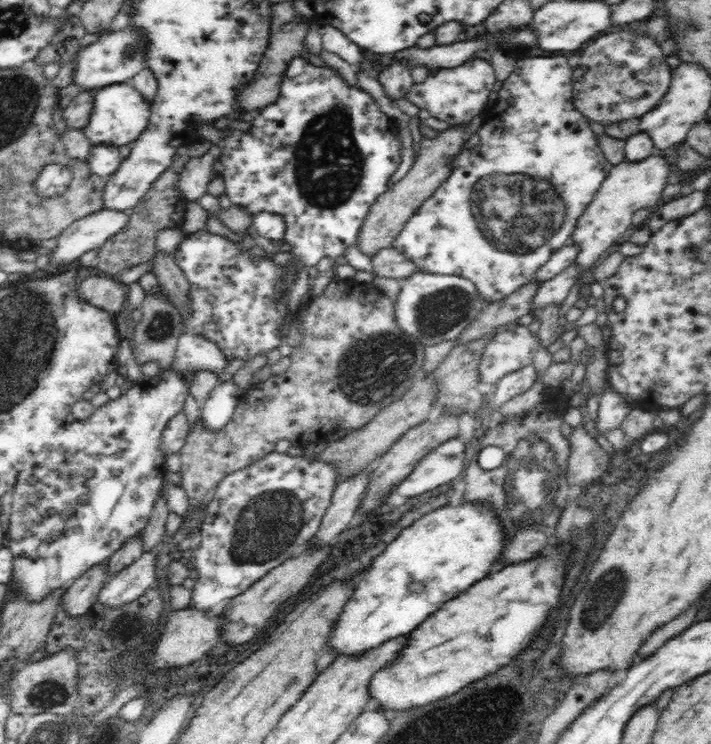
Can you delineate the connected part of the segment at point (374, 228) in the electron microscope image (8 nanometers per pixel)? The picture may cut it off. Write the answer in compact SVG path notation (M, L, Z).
M477 115L470 124L466 123L466 126L456 126L456 128L446 130L446 132L438 131L438 138L434 138L434 140L424 138L422 140L422 144L420 144L422 156L418 156L418 162L414 164L414 168L406 174L404 180L400 180L379 196L371 207L371 211L368 212L363 226L359 228L359 240L355 246L360 249L360 252L363 252L368 258L372 258L380 249L393 246L393 240L403 230L406 221L451 174L454 158L460 153L462 144L475 135L481 128L482 122L480 115Z

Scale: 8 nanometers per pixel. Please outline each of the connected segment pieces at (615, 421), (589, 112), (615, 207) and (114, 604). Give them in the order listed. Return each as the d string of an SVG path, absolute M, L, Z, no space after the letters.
M606 389L600 398L598 410L598 432L607 433L608 430L620 426L621 422L634 410L635 404L628 404L624 395L615 390Z
M628 30L604 34L582 47L580 66L573 69L573 107L584 118L600 122L599 129L602 124L611 126L631 118L639 119L667 95L672 74L669 70L654 39L636 36Z
M650 155L641 161L624 160L612 167L600 185L599 191L594 195L594 200L586 208L583 216L580 216L566 244L576 247L576 258L573 264L578 269L576 272L578 279L581 279L586 272L593 270L600 256L630 228L636 211L654 206L660 200L660 194L668 182L668 176L670 176L670 164L666 162L664 156Z
M153 549L148 554L143 553L132 566L118 572L100 590L96 603L100 603L107 610L118 610L155 587L157 551Z

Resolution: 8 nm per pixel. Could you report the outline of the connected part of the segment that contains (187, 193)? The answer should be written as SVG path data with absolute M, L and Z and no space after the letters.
M214 145L208 154L192 157L185 164L179 178L179 189L187 201L197 201L207 193L208 184L216 177L212 167L214 160L221 156L221 149Z

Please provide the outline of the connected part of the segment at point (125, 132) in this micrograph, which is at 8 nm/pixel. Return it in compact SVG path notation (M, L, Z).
M129 83L110 84L94 91L92 116L84 133L92 145L106 144L119 148L131 145L146 130L151 116L151 104Z

